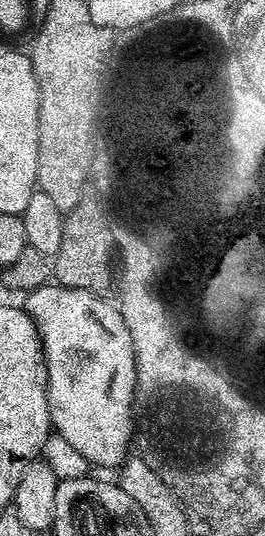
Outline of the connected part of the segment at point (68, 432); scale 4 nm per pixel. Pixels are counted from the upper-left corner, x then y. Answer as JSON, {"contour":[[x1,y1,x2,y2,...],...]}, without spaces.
{"contour":[[46,284,24,295,23,309,32,318,41,335,45,351,47,384,49,385,49,420,52,429,81,452,89,464,120,467,131,450,130,429,135,418,137,361,133,341,120,309,100,293,76,290,58,284]]}

